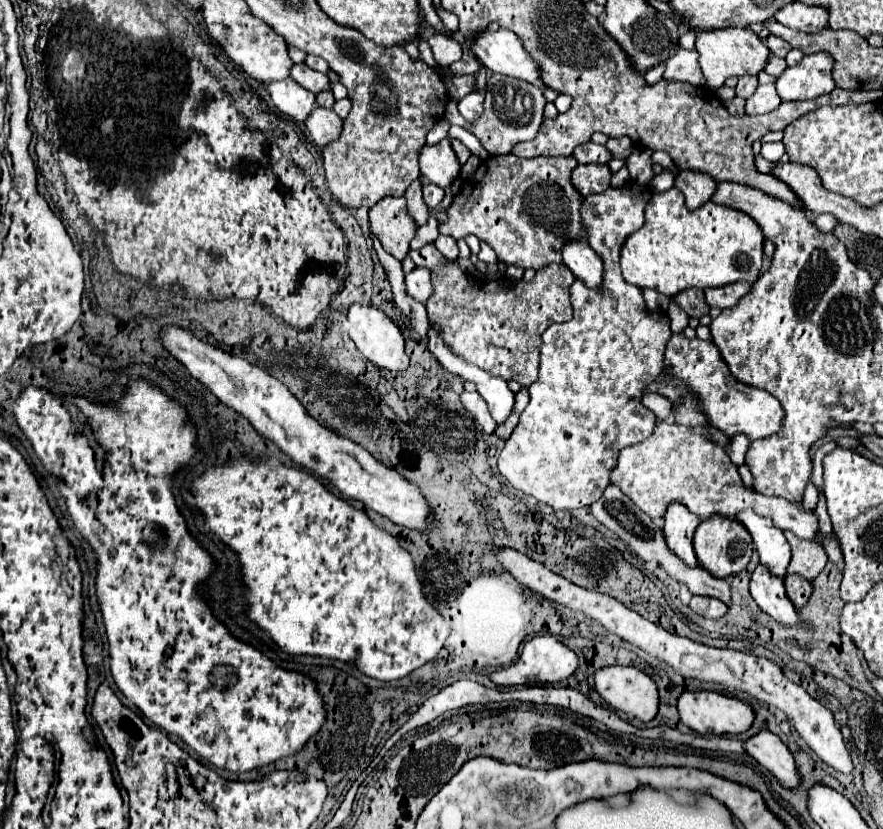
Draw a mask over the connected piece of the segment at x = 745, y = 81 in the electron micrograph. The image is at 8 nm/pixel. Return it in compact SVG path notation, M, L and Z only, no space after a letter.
M750 75L748 77L740 77L738 85L736 85L736 95L748 99L756 91L756 87L758 87L758 77L750 77Z

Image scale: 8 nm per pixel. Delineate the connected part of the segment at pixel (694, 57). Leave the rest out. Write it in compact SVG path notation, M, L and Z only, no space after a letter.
M678 49L674 53L674 57L670 57L666 63L664 81L682 81L682 83L690 83L690 85L704 85L704 75L700 71L698 53Z

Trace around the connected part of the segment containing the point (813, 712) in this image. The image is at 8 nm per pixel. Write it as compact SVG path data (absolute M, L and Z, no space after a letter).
M494 547L494 555L496 555L498 563L502 565L502 569L506 573L510 573L520 585L524 585L524 587L532 589L534 593L540 593L546 599L556 601L556 603L560 603L560 605L564 605L572 611L584 613L586 617L590 617L592 621L602 625L606 631L610 631L618 637L622 637L624 641L640 647L648 655L668 663L682 677L690 677L690 679L698 679L698 681L714 681L714 683L720 683L728 691L742 691L742 693L748 693L750 697L758 699L760 703L766 703L768 707L774 707L774 709L778 707L780 711L784 711L788 715L788 719L794 723L798 735L806 741L806 745L824 763L828 763L830 767L834 767L836 771L840 771L844 775L854 773L850 753L848 753L848 749L842 741L842 733L840 733L840 727L836 725L836 721L832 717L832 711L826 709L814 697L810 697L804 687L792 683L774 661L770 661L766 657L756 657L752 653L736 651L736 649L710 647L710 645L692 641L688 637L676 635L676 633L664 629L662 625L640 617L640 613L628 609L624 603L620 603L618 599L614 599L610 595L604 595L604 593L598 593L598 591L588 591L584 587L578 587L578 585L570 583L562 575L550 571L546 565L530 559L528 555L520 553L516 549Z

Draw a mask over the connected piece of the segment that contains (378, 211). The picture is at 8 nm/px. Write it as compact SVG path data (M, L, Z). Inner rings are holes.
M386 197L382 201L378 201L372 209L370 209L370 227L372 227L372 233L378 237L380 235L380 243L382 247L392 255L396 257L398 261L402 261L410 249L410 241L414 239L414 233L416 233L416 223L412 221L412 217L408 217L408 211L406 211L406 201L404 197Z

